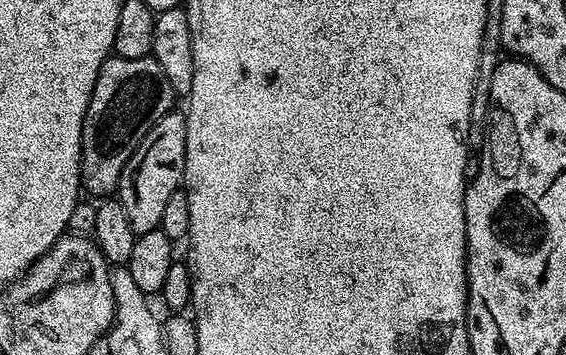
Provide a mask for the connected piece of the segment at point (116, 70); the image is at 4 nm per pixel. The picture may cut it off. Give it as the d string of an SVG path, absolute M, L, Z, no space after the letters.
M109 57L101 65L101 73L97 73L97 81L93 85L93 93L89 101L89 109L83 122L83 152L79 166L79 178L84 192L98 197L107 197L118 188L119 178L133 153L144 146L149 129L161 121L176 106L177 96L169 85L169 77L161 70L161 65L153 57L146 59L121 59Z

